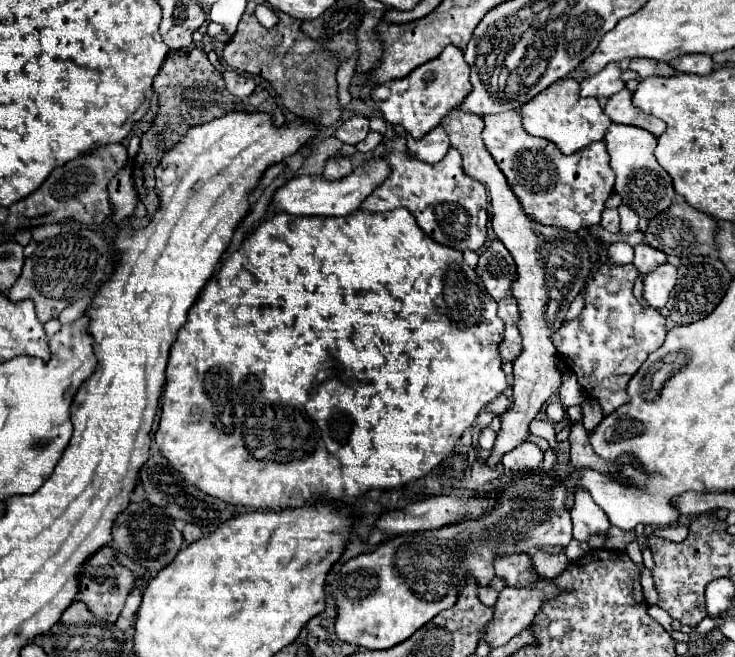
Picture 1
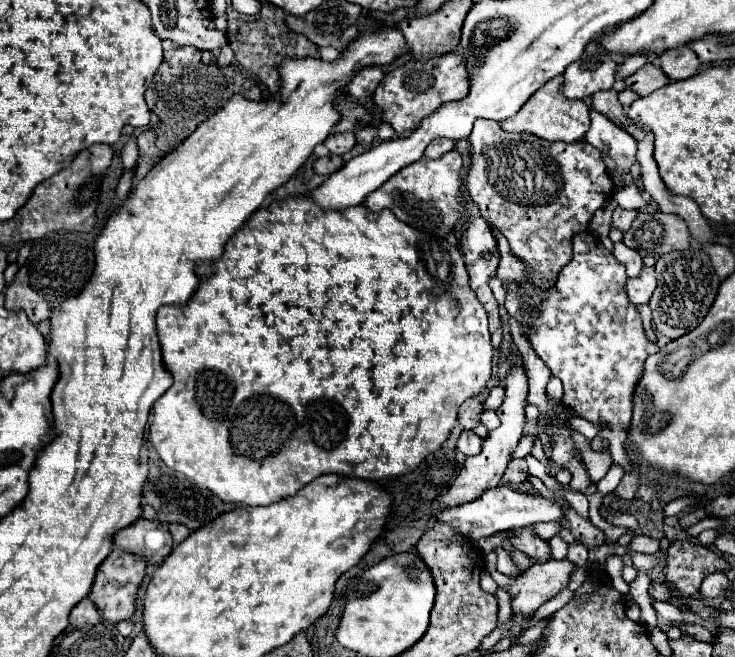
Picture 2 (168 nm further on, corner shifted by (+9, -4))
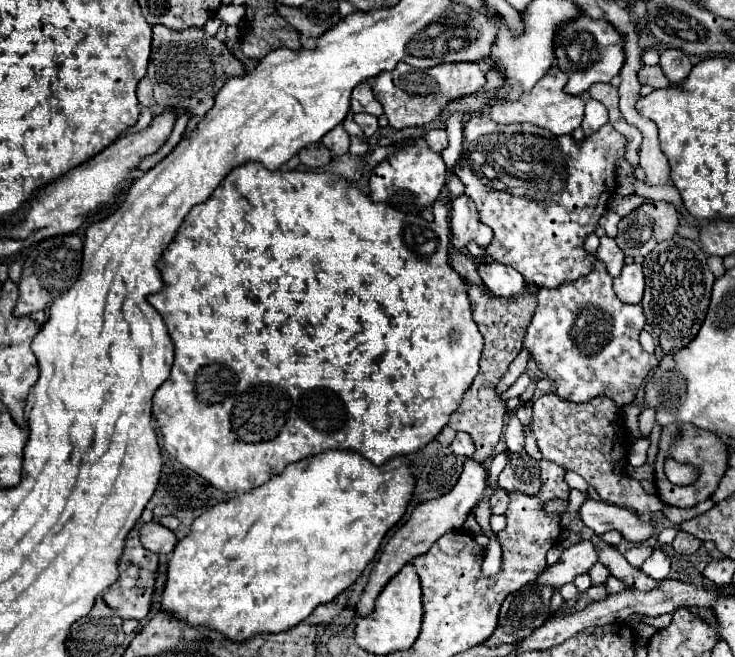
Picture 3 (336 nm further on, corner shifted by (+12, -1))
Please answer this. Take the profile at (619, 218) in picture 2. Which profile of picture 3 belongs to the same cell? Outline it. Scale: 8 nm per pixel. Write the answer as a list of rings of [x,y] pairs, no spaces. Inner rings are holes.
[[[614,195],[614,201],[610,203],[610,209],[624,217],[624,215],[628,215],[630,211],[634,211],[636,207],[640,207],[644,201],[646,201],[646,199],[644,199],[644,197],[638,197],[638,195],[628,195],[628,197]]]

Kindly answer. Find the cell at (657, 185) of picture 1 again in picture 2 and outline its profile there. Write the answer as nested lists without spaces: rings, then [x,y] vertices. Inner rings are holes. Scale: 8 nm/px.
[[[595,110],[591,112],[591,128],[585,134],[585,140],[609,154],[615,162],[615,168],[611,170],[613,190],[623,190],[625,184],[621,184],[621,178],[629,174],[631,166],[637,162],[637,140]]]

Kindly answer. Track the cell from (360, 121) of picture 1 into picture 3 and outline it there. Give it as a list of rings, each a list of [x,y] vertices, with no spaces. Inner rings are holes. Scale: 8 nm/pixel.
[[[338,125],[336,129],[332,129],[330,133],[326,133],[326,135],[322,137],[322,143],[324,143],[334,155],[344,155],[344,153],[348,153],[350,139],[348,139],[348,133],[344,131],[344,127]]]

